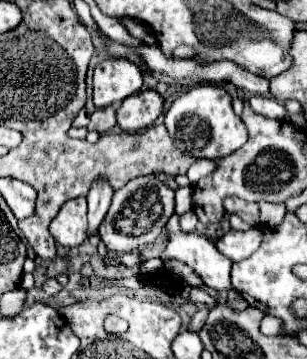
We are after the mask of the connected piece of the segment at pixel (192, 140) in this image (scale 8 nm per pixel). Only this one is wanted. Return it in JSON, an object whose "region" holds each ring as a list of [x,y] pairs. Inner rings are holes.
{"region":[[[198,85],[188,93],[180,95],[164,117],[164,125],[168,127],[174,145],[188,155],[218,159],[234,153],[248,139],[246,125],[240,117],[236,117],[232,109],[232,97],[218,85]]]}

